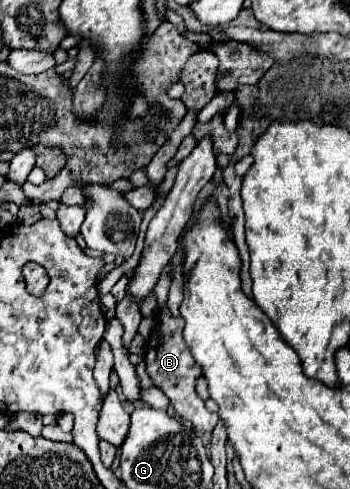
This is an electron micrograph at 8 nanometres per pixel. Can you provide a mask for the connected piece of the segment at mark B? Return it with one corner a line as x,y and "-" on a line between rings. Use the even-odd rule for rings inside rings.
168,308
160,312
160,316
156,318
156,332
152,332
150,340
146,342
146,354
144,354
146,370
148,370
150,378
154,380
154,386
160,388
170,398
170,404
174,406
176,414
180,414
182,418
190,420
192,426
198,432
210,434
214,430
214,426
218,424
218,414
208,412
204,402
198,398
198,394
194,390
194,382
202,374
202,370
194,362
188,346
184,344
182,328
184,328
184,320
182,318
172,318

